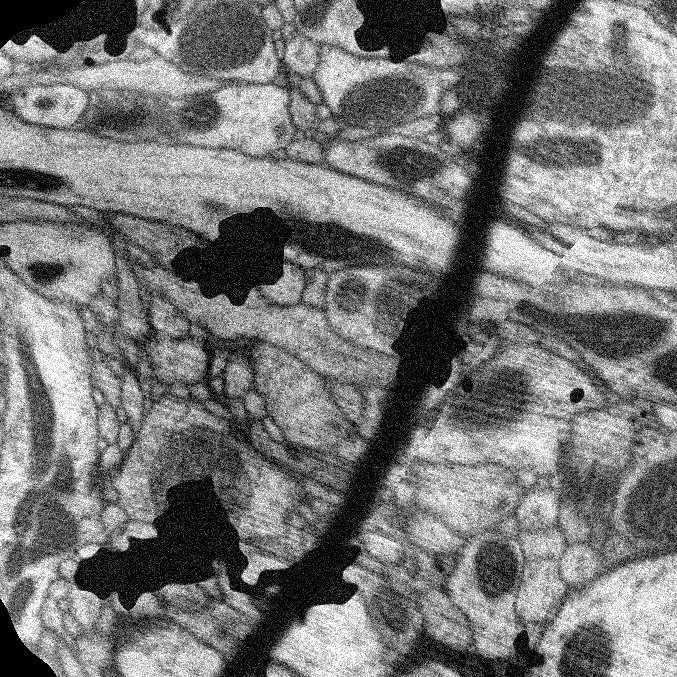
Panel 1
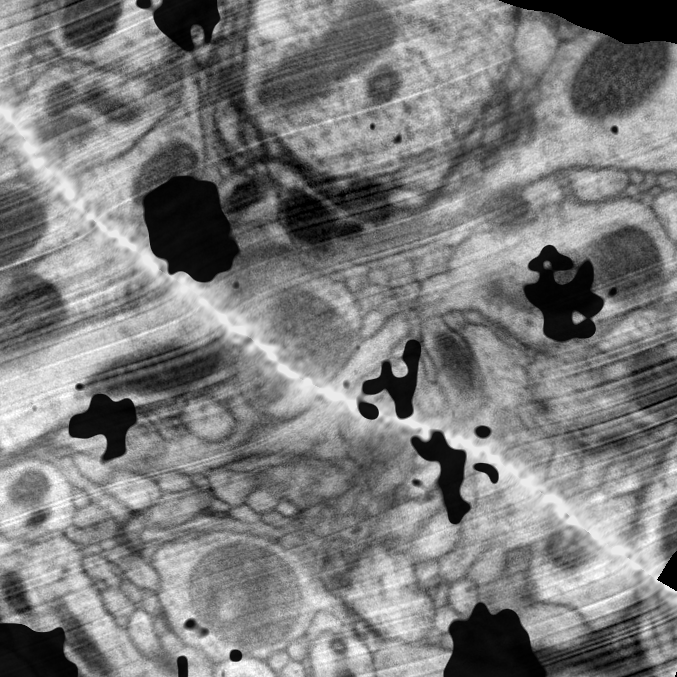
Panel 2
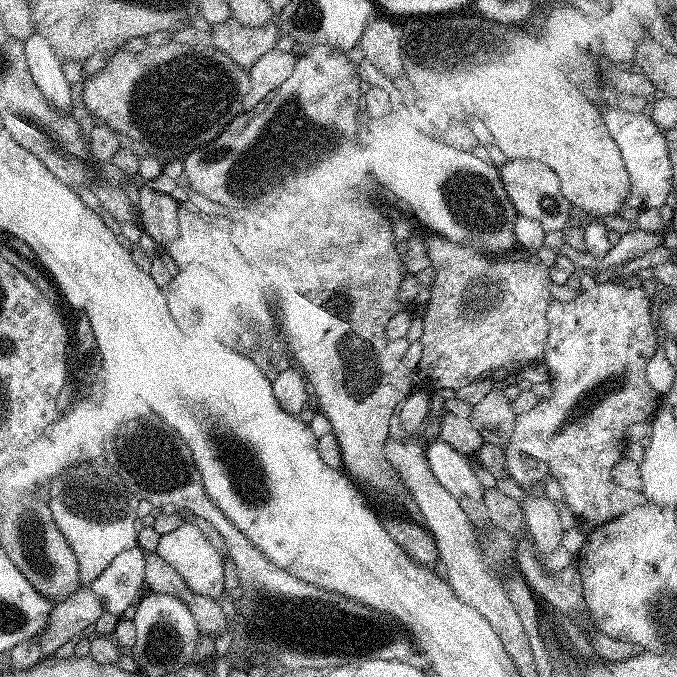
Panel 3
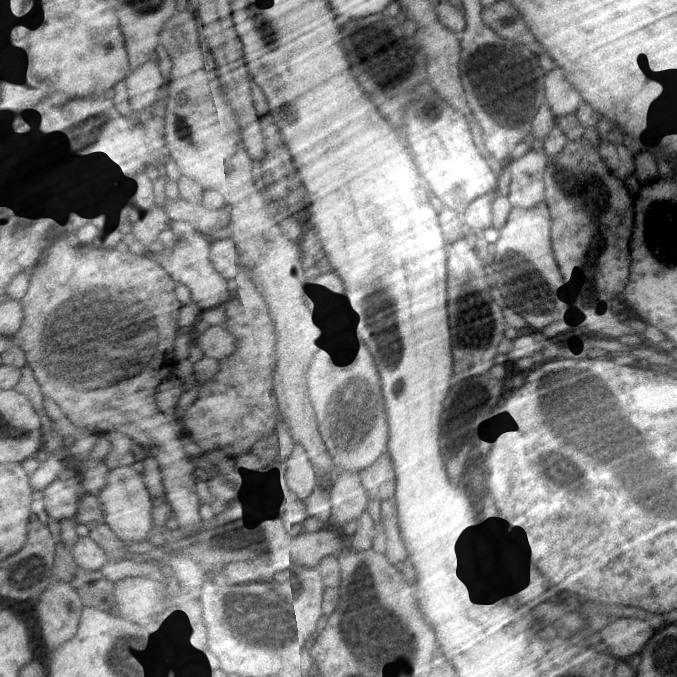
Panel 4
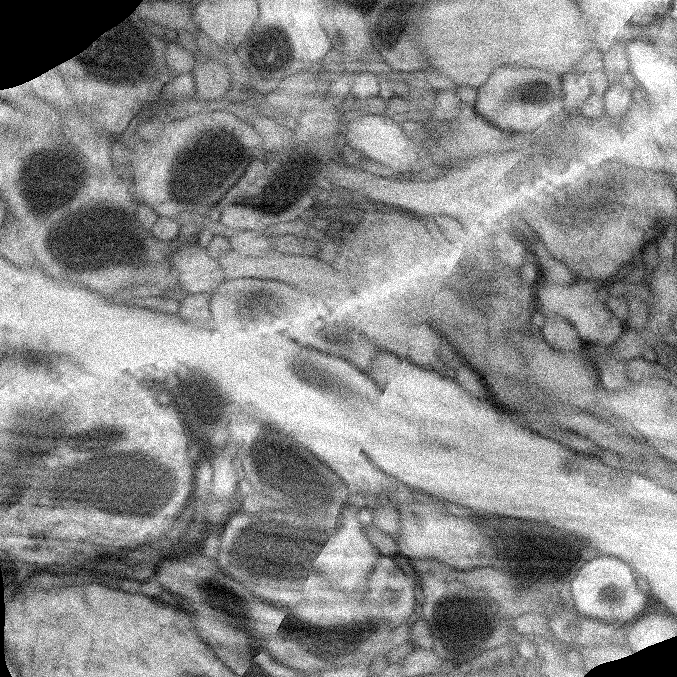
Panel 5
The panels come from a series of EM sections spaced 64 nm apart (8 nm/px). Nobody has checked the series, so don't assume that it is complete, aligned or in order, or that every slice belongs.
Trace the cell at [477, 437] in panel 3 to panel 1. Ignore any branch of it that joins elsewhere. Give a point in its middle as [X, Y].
[188, 362]

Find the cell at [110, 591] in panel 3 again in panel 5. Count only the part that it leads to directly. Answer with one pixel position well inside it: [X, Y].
[392, 589]

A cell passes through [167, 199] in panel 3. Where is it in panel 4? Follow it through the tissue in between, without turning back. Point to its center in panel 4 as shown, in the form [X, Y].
[347, 499]

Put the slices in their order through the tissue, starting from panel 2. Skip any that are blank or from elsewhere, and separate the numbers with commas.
2, 1, 4, 5, 3

